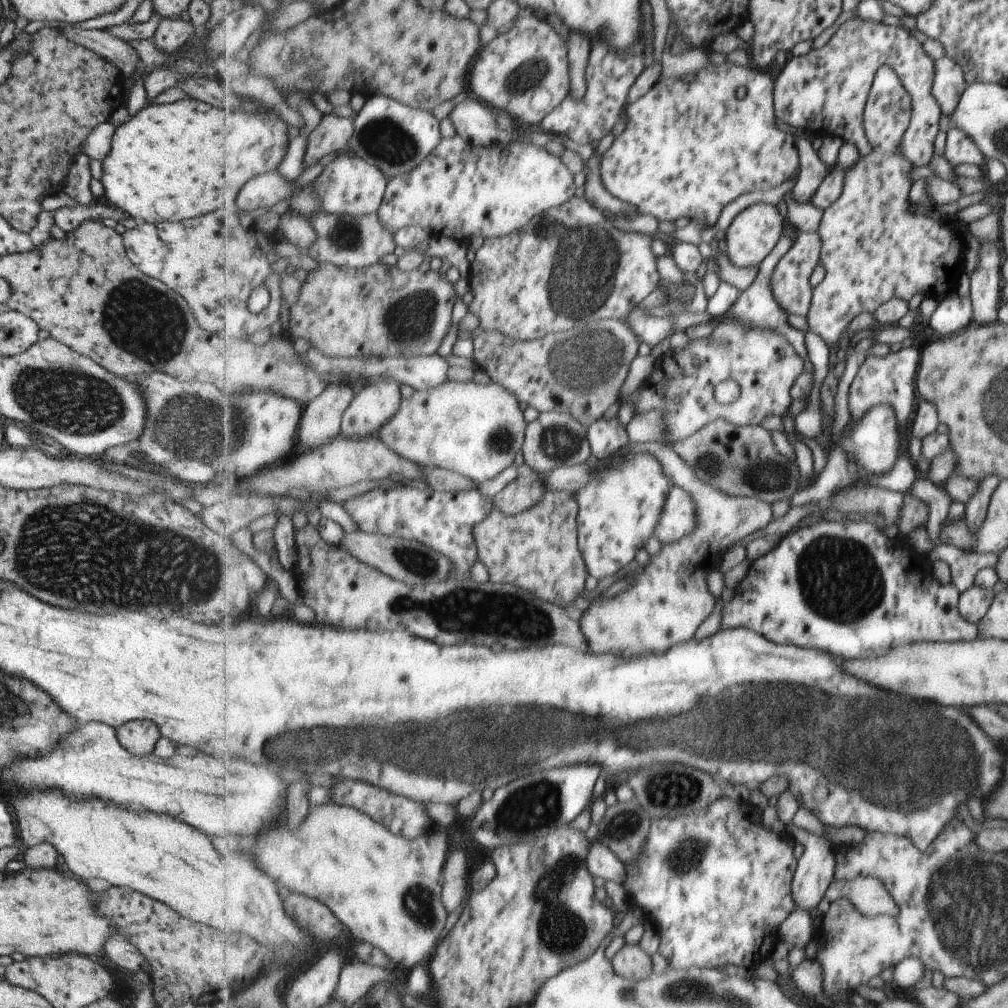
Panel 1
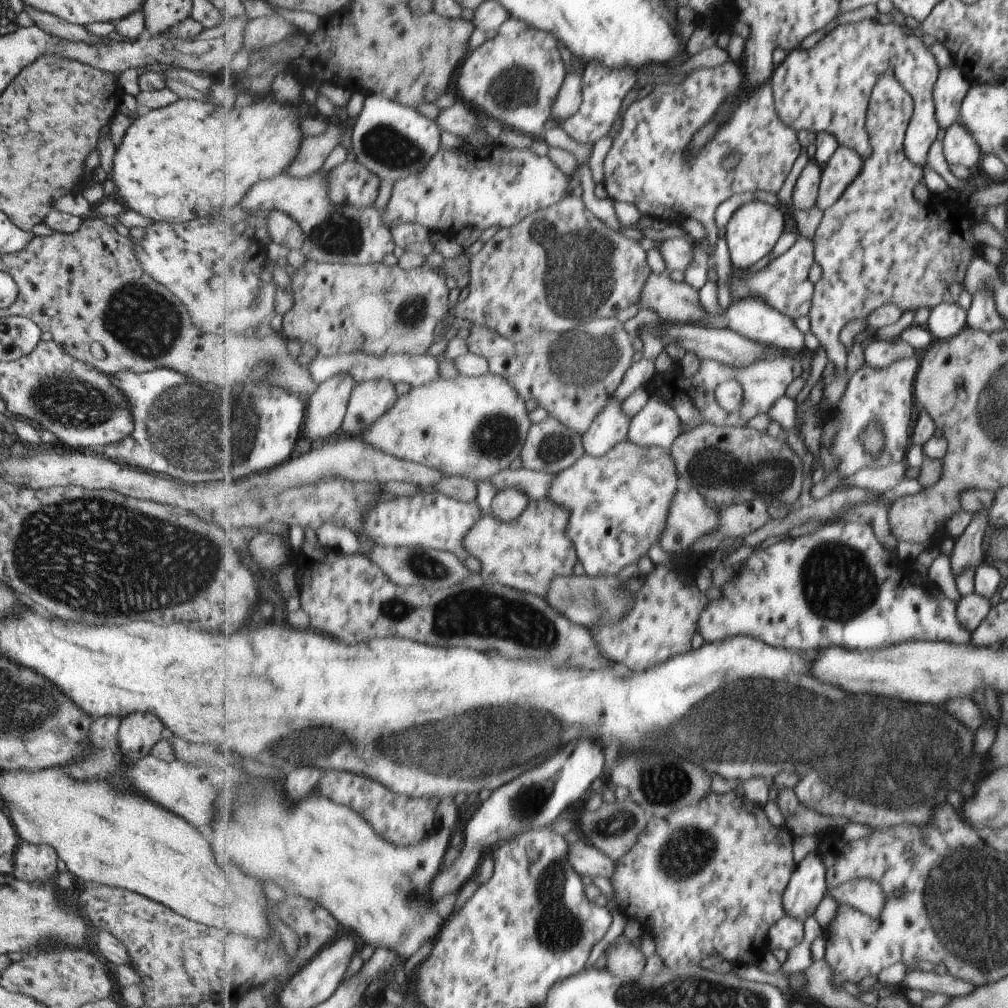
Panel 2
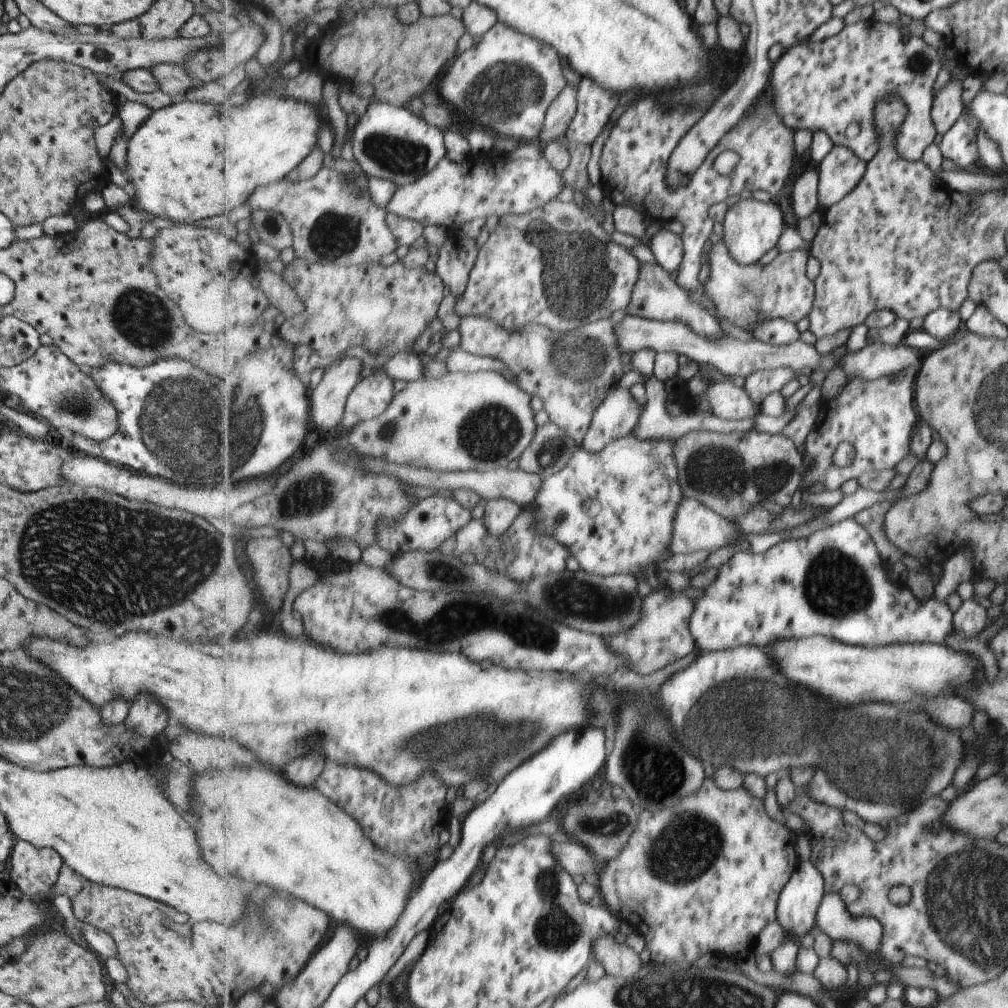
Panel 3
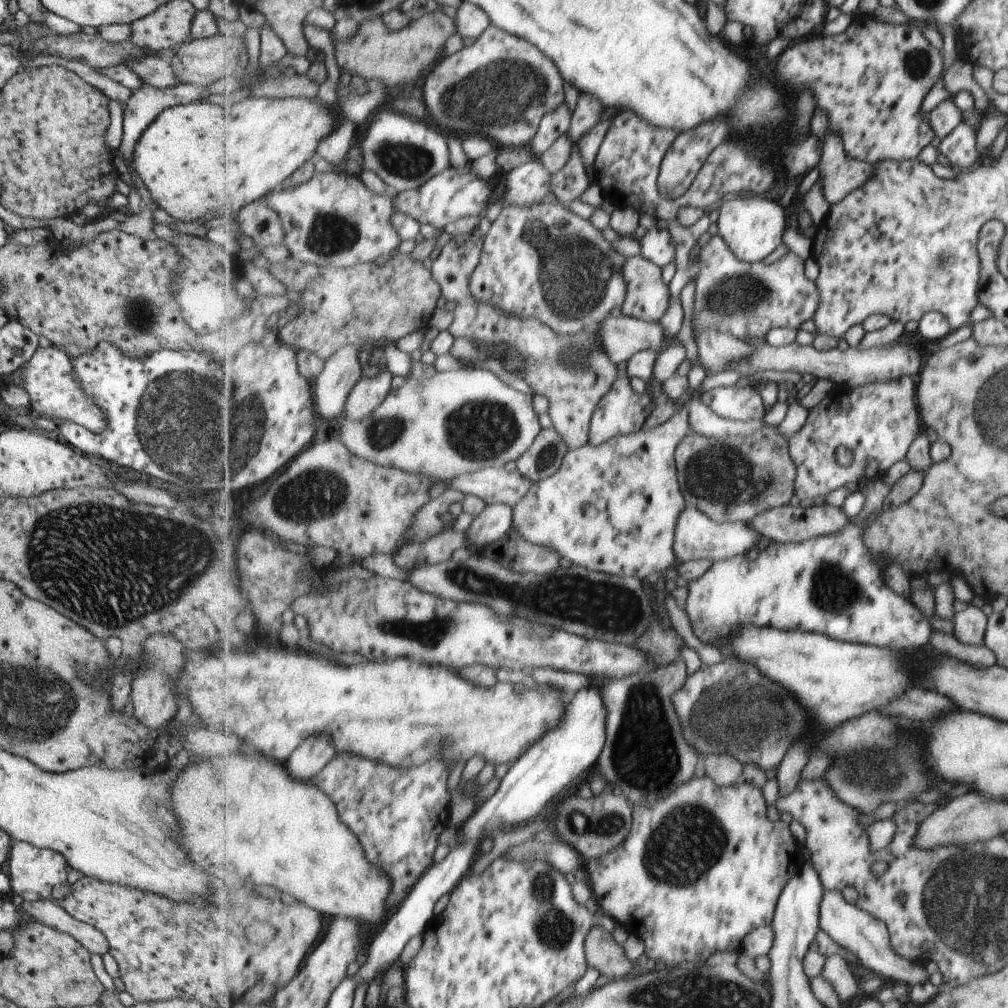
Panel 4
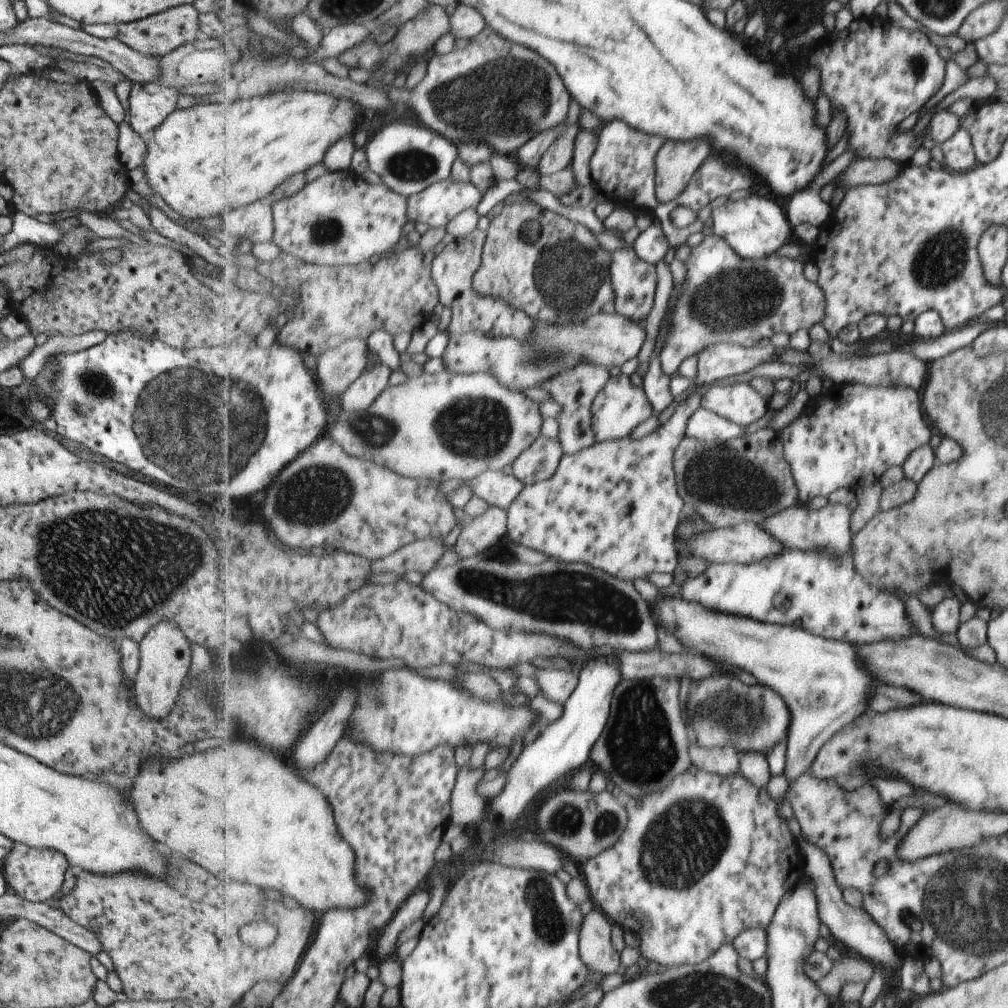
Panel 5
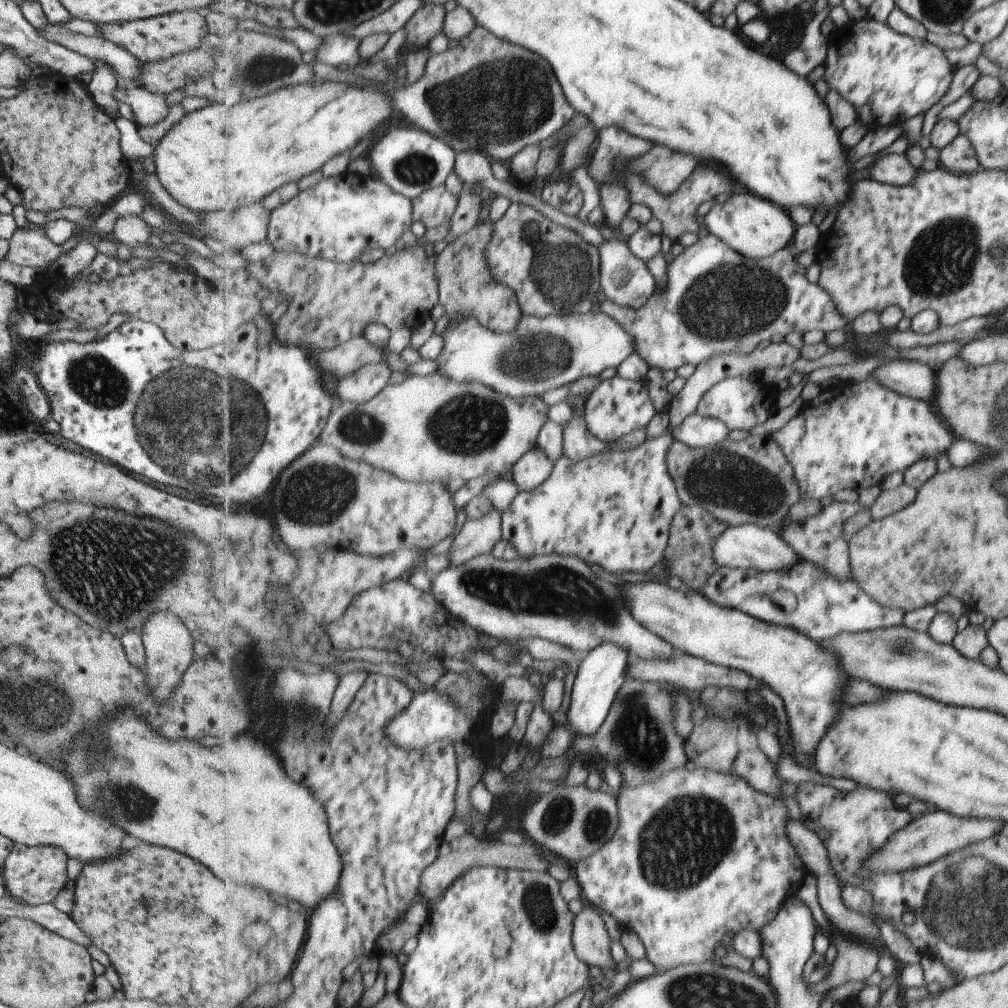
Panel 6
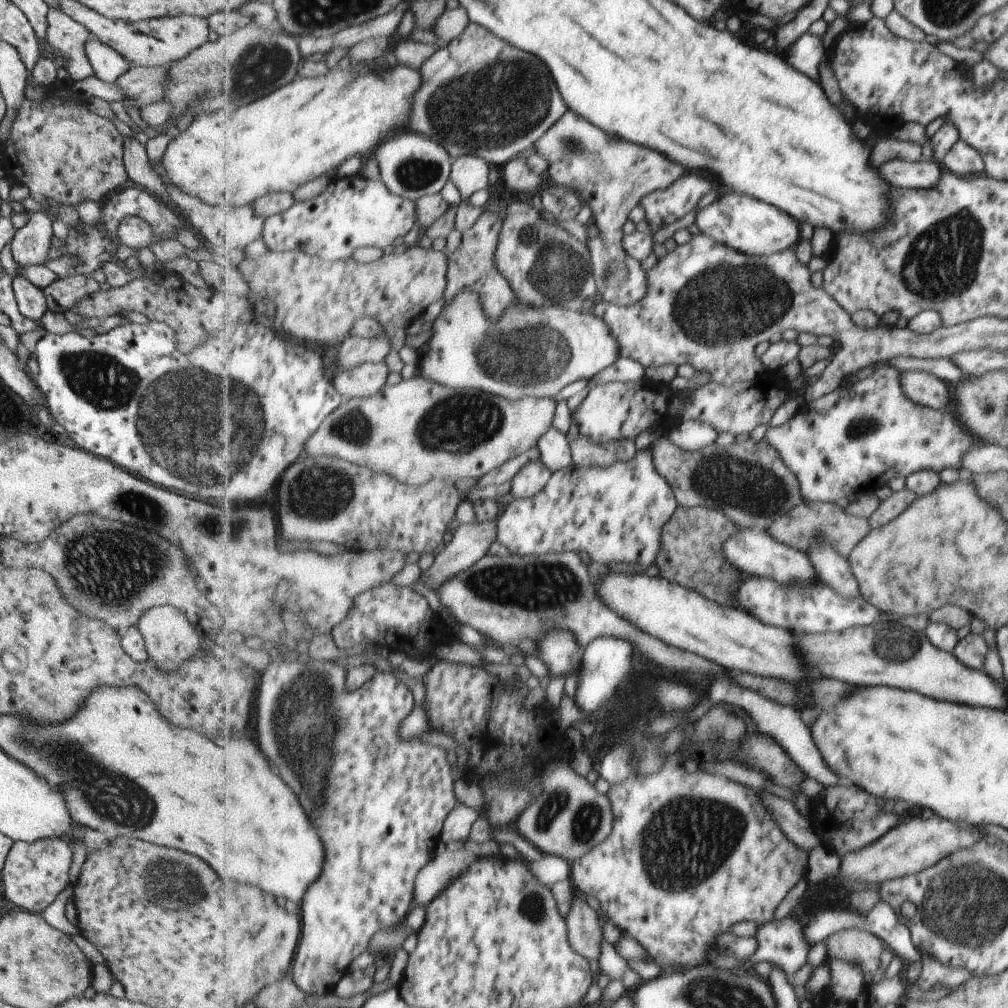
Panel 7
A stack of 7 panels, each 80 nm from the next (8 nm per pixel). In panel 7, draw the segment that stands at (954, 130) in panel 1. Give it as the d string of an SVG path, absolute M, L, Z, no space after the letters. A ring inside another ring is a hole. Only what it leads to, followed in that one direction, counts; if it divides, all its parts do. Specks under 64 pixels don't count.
M962 140L957 142L940 165L961 177L982 175L985 172L985 161L981 153Z

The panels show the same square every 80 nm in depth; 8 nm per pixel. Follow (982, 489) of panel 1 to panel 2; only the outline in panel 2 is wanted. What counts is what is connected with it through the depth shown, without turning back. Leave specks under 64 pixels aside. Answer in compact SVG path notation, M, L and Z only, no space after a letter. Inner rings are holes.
M988 511L974 513L973 520L964 532L955 538L955 545L949 555L954 578L986 561L983 538L989 526Z

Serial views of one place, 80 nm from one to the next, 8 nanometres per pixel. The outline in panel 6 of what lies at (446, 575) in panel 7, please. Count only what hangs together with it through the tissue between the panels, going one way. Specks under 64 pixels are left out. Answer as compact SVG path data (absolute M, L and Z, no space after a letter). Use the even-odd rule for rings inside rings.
M498 508L484 518L469 518L448 552L448 568L461 567L476 557L492 554L496 544L503 540L504 528L504 514Z

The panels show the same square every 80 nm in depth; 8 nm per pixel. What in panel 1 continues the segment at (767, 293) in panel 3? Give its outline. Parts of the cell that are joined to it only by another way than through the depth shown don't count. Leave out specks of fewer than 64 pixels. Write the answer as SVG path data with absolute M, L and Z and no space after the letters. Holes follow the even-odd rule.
M804 233L797 238L794 248L778 262L772 277L772 288L776 300L789 314L797 314L800 317L807 317L813 308L815 286L812 284L812 277L816 268L821 263L823 244L821 235L818 233Z

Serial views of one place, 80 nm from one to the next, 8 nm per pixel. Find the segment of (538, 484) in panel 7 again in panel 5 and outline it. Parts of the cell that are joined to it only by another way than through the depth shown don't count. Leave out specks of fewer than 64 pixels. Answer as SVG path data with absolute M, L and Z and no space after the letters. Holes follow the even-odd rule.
M543 434L534 446L513 464L511 471L526 486L535 485L552 478L558 472L565 455L560 440L553 441Z

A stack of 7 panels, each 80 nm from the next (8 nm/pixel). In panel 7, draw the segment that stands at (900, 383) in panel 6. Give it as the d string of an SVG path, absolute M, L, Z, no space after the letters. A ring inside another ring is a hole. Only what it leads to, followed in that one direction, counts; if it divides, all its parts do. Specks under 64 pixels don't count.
M905 372L901 373L901 384L907 396L918 404L941 411L953 406L948 384L937 376L927 372Z

